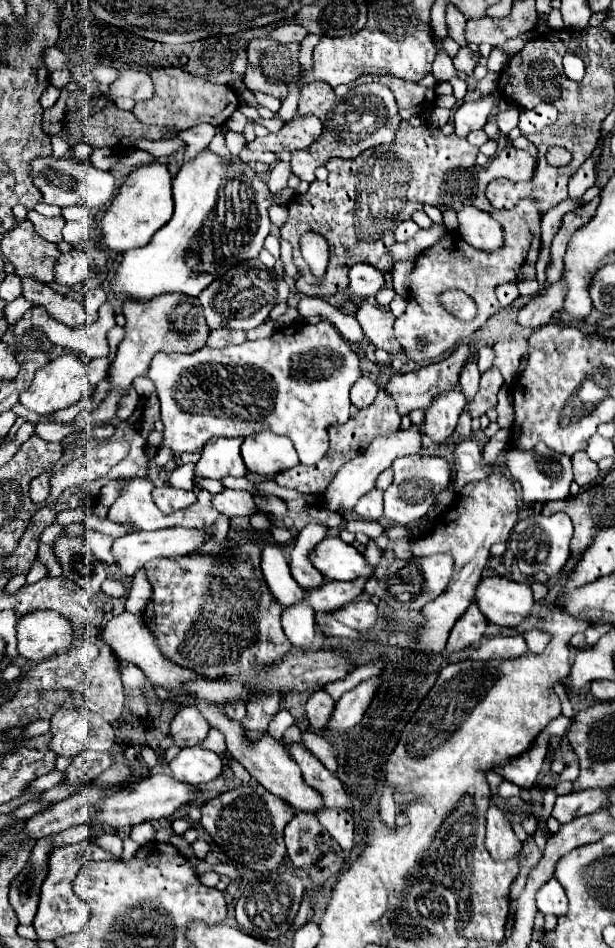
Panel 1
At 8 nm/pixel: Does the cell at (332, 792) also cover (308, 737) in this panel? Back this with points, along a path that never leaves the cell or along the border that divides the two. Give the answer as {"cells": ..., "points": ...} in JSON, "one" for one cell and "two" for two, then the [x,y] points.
{"cells":"two","points":[[302,742],[331,773],[335,774]]}

